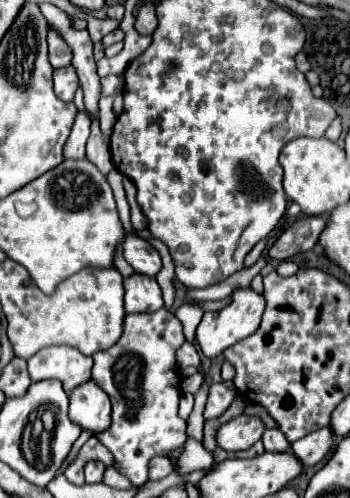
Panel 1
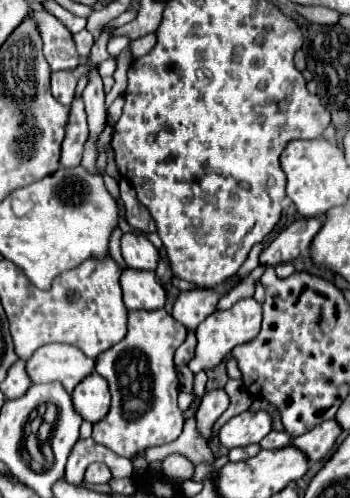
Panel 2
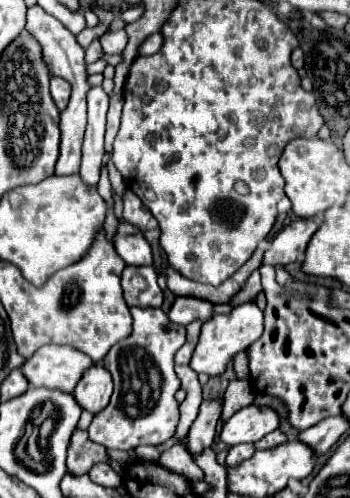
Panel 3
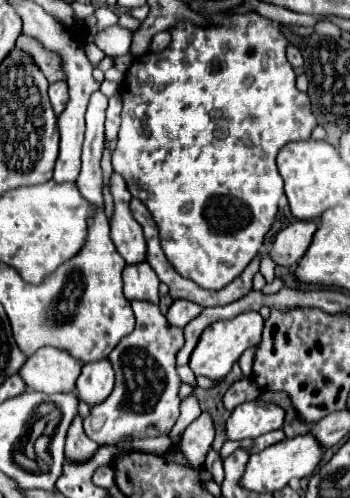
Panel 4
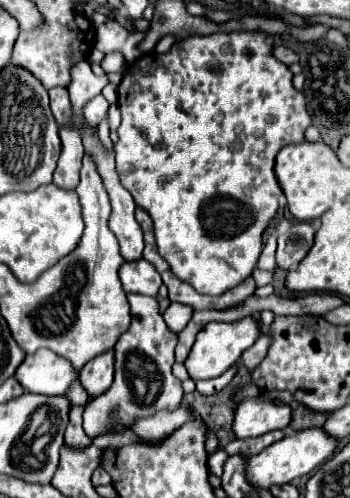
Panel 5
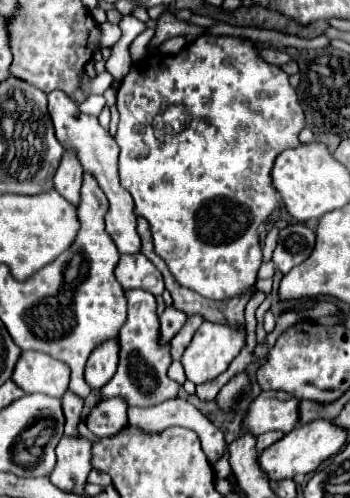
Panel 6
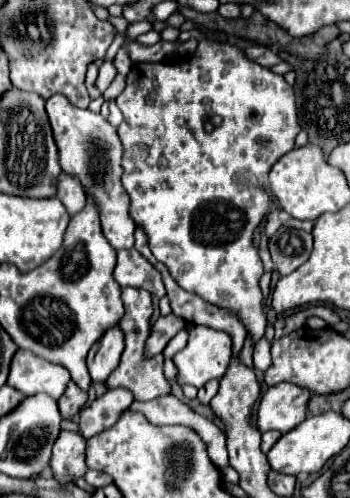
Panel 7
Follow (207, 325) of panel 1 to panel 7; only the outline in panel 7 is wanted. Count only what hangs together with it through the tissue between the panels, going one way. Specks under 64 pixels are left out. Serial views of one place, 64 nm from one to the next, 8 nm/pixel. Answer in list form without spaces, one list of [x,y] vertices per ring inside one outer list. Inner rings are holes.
[[[192,326],[192,328],[188,328],[188,344],[172,358],[172,362],[178,370],[176,382],[180,386],[190,384],[190,386],[202,388],[208,380],[224,376],[230,356],[232,356],[232,338],[226,332],[212,330],[206,326]]]

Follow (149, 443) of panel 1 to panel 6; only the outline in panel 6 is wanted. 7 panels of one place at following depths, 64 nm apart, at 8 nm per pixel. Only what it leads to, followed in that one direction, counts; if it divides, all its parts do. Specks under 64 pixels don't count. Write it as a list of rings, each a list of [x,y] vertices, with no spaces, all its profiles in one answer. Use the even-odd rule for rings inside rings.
[[[128,290],[128,320],[124,328],[120,328],[120,364],[112,380],[102,388],[102,398],[122,396],[130,406],[150,406],[164,402],[168,398],[178,396],[180,384],[166,376],[166,370],[172,362],[170,358],[170,344],[160,344],[160,324],[156,316],[156,300],[150,292],[144,290]]]

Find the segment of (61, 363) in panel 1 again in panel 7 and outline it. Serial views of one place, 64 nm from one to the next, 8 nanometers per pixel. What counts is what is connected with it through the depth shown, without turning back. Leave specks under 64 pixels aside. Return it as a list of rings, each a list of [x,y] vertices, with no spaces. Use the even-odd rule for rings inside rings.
[[[16,350],[16,356],[12,356],[12,368],[6,380],[8,386],[20,390],[24,396],[34,396],[44,392],[54,400],[58,400],[64,394],[68,382],[70,382],[70,376],[66,368],[56,366],[48,360],[42,360],[28,350]]]

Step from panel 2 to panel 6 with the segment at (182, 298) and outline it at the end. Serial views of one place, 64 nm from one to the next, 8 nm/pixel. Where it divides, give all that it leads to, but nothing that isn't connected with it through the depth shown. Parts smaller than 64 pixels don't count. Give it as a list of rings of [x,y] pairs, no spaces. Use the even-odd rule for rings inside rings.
[[[166,308],[164,310],[164,314],[160,316],[160,340],[164,340],[164,344],[166,342],[170,342],[176,334],[178,334],[178,330],[184,326],[184,322],[186,322],[186,314],[180,314],[176,308]]]

